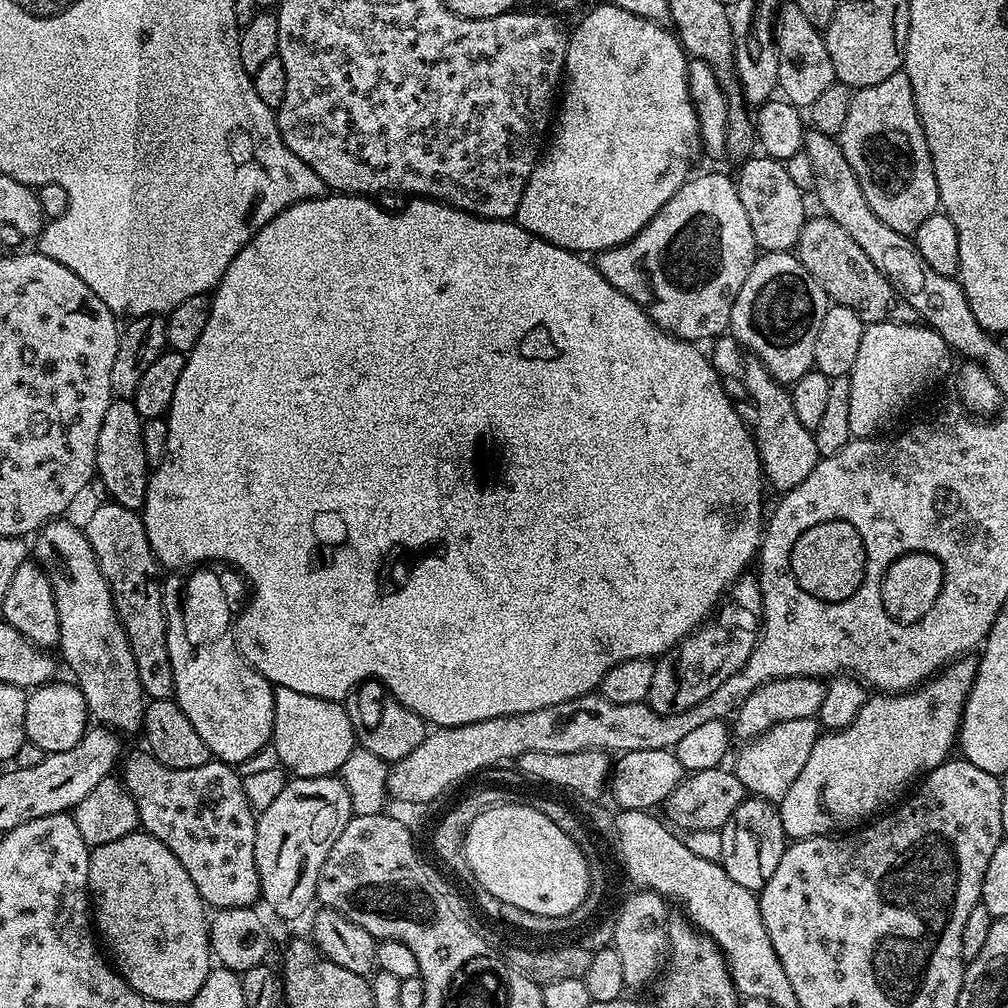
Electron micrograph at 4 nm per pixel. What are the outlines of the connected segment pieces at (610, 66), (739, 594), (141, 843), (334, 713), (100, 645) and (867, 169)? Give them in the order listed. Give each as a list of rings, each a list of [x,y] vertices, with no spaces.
[[[604,2],[593,12],[586,13],[581,18],[580,25],[574,30],[571,29],[562,77],[562,99],[554,116],[554,127],[547,137],[542,155],[537,159],[534,170],[526,182],[526,190],[522,190],[522,202],[518,202],[515,223],[522,225],[532,236],[581,254],[599,254],[617,248],[619,244],[625,244],[634,238],[634,234],[641,232],[650,222],[650,218],[654,218],[654,214],[658,214],[658,210],[662,210],[662,206],[666,206],[666,202],[690,179],[691,172],[688,171],[692,168],[692,159],[698,154],[700,156],[702,152],[701,126],[695,106],[692,104],[691,94],[688,93],[689,61],[679,39],[665,25],[655,24],[646,18],[638,18],[638,14],[630,14],[630,10],[622,10],[610,2]]]
[[[745,574],[732,585],[730,597],[736,603],[736,616],[740,620],[728,620],[725,624],[708,622],[699,630],[691,632],[678,645],[680,657],[676,660],[676,704],[677,709],[683,710],[702,702],[706,694],[718,690],[730,674],[742,670],[746,658],[756,645],[758,635],[758,616],[760,607],[760,582],[755,575]]]
[[[137,830],[126,838],[118,838],[118,842],[106,842],[106,846],[91,849],[88,890],[95,931],[103,943],[104,940],[108,943],[112,951],[111,963],[121,978],[146,998],[187,1005],[198,994],[198,986],[202,986],[210,967],[210,916],[204,899],[198,894],[194,882],[190,882],[190,874],[182,870],[182,862],[178,862],[158,838]]]
[[[289,688],[274,691],[274,726],[270,744],[278,752],[279,767],[296,778],[337,775],[346,758],[358,746],[347,707],[341,701],[314,698]]]
[[[68,518],[48,521],[39,532],[35,533],[30,544],[30,556],[35,563],[39,564],[41,572],[52,587],[54,602],[58,606],[58,626],[60,627],[58,652],[62,660],[64,655],[64,660],[72,671],[71,679],[86,698],[91,719],[120,734],[139,733],[144,723],[146,697],[142,690],[142,682],[138,678],[138,666],[134,666],[134,654],[128,645],[122,622],[116,617],[116,607],[112,601],[110,586],[98,566],[98,558],[90,542],[84,537],[83,527],[76,525],[75,528]]]
[[[905,72],[890,74],[890,78],[874,82],[874,86],[855,89],[846,126],[842,126],[838,139],[850,170],[858,178],[858,186],[862,186],[862,194],[866,194],[866,202],[870,202],[870,210],[890,230],[915,234],[918,226],[940,208],[930,146]]]

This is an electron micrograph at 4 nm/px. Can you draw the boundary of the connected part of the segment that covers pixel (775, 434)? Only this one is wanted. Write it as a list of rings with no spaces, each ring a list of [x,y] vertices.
[[[725,334],[711,341],[710,359],[714,370],[720,373],[721,380],[729,389],[741,392],[752,407],[750,431],[756,439],[756,449],[760,455],[760,465],[764,467],[764,479],[769,485],[780,488],[781,493],[790,491],[794,486],[810,478],[810,470],[822,459],[813,429],[802,426],[798,413],[794,410],[792,393],[780,384],[766,370],[764,363],[754,353],[743,348],[739,342]]]

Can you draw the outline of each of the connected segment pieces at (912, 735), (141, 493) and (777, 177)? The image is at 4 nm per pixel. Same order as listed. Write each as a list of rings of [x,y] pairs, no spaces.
[[[975,655],[962,656],[925,680],[919,688],[895,694],[869,695],[850,726],[820,734],[814,742],[806,766],[799,771],[798,778],[794,779],[786,796],[778,803],[785,837],[805,840],[811,836],[826,836],[851,829],[887,809],[887,804],[911,780],[919,781],[949,759],[951,752],[948,751],[951,748],[953,751],[960,734],[960,715],[964,713],[964,703],[968,700],[968,692],[976,677],[977,663]]]
[[[116,398],[106,410],[106,418],[102,418],[102,430],[98,430],[98,446],[96,447],[96,471],[98,484],[108,491],[107,499],[114,504],[121,504],[133,510],[144,507],[150,465],[146,458],[146,450],[142,446],[142,430],[144,420],[133,406],[131,399]]]
[[[752,154],[741,164],[744,165],[740,173],[735,173],[734,179],[738,198],[742,198],[742,207],[746,210],[746,218],[750,218],[750,230],[754,230],[757,249],[764,252],[792,252],[797,247],[799,234],[806,221],[805,193],[794,186],[790,174],[786,174],[783,160]]]

